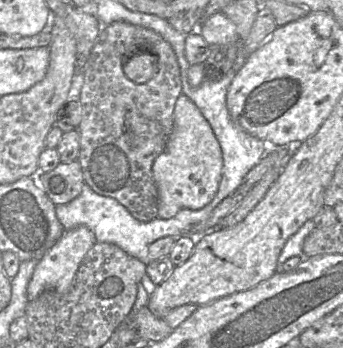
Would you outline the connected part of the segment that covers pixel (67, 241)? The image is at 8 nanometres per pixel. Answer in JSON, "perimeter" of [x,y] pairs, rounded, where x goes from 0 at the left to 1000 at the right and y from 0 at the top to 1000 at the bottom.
{"perimeter":[[[251,649],[190,661],[175,687],[111,750],[79,825],[82,865],[105,859],[131,833],[198,842],[222,782],[251,727],[283,698],[274,670]]]}

